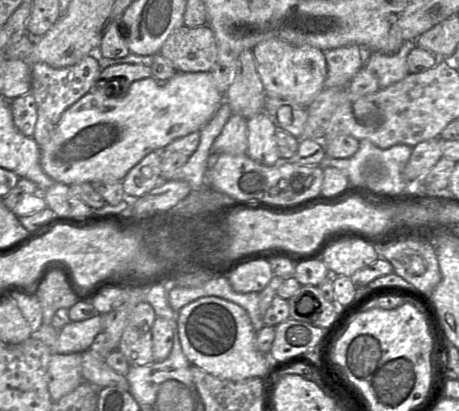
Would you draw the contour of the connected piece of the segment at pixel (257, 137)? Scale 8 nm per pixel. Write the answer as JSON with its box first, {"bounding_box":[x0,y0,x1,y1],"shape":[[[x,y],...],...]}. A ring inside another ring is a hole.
{"bounding_box":[246,112,280,166],"shape":[[[261,112],[247,122],[248,148],[246,154],[254,161],[272,166],[280,162],[276,132],[277,129],[265,112]]]}

